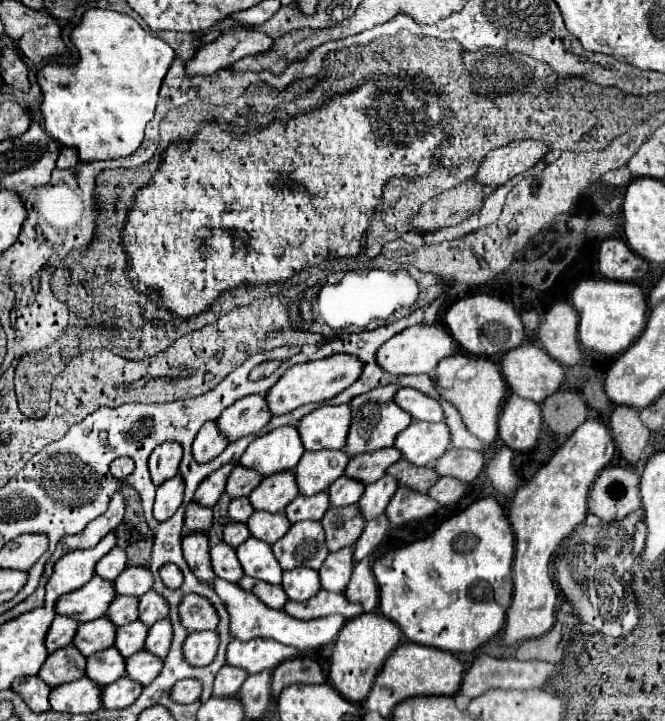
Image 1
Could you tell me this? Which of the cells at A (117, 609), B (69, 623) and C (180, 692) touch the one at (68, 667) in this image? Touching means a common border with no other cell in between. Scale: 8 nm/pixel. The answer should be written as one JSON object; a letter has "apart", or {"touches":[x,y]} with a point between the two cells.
{"A":"apart","B":{"touches":[60,647]},"C":"apart"}

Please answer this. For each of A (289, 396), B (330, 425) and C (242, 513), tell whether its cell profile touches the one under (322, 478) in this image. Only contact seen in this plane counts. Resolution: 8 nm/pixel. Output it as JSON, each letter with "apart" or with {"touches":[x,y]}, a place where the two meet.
{"A":"apart","B":{"touches":[324,449]},"C":"apart"}

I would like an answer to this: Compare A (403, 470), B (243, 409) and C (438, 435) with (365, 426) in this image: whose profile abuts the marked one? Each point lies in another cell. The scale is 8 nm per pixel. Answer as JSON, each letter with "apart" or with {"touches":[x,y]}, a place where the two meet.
{"A":"apart","B":"apart","C":{"touches":[401,432]}}

